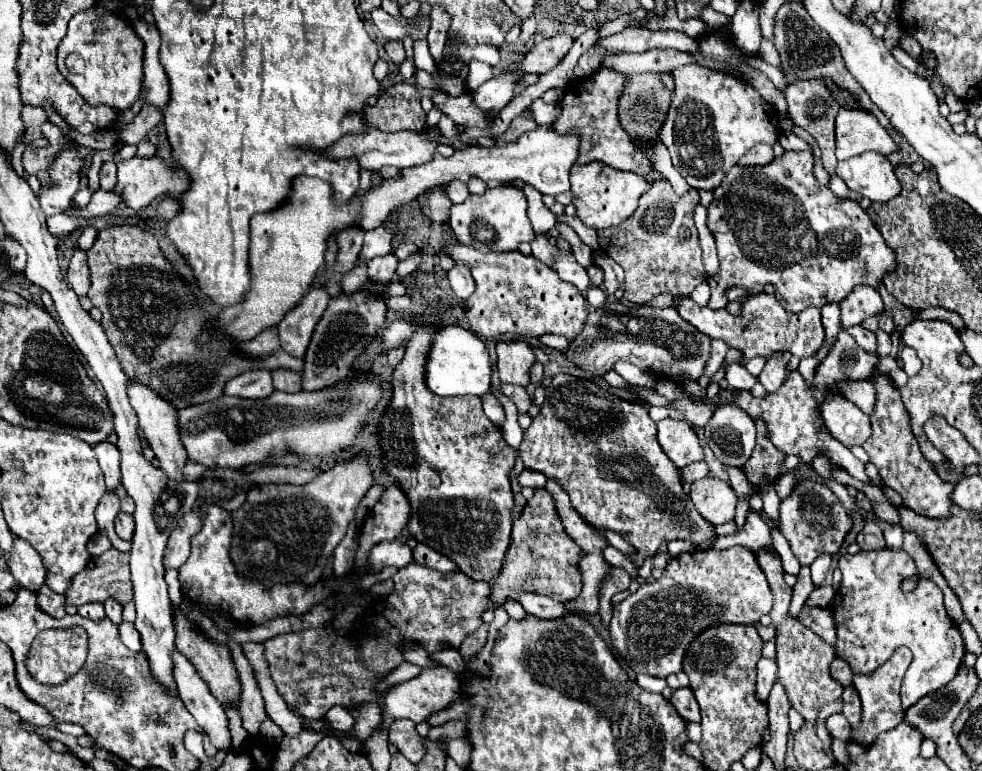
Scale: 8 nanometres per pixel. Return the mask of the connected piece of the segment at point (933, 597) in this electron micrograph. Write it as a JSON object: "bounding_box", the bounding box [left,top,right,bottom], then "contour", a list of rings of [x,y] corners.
{"bounding_box":[831,549,965,709],"contour":[[[891,549],[859,551],[855,555],[845,553],[839,559],[839,569],[843,573],[843,581],[841,581],[841,587],[835,595],[835,601],[831,605],[833,617],[839,625],[839,629],[837,629],[839,653],[837,655],[847,659],[855,673],[871,673],[879,665],[883,665],[893,655],[893,651],[897,647],[901,647],[901,645],[909,647],[913,653],[913,661],[905,673],[903,685],[901,685],[903,709],[907,709],[911,703],[915,703],[923,695],[941,689],[957,675],[961,661],[963,661],[963,655],[965,655],[965,647],[963,647],[963,639],[959,635],[957,625],[951,621],[951,617],[945,611],[941,589],[929,579],[919,579],[919,585],[913,593],[905,595],[901,591],[901,581],[905,577],[917,575],[917,567],[915,567],[911,555],[907,555],[905,551],[891,551]]]}

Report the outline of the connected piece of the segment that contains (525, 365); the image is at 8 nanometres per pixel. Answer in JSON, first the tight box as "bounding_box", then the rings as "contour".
{"bounding_box":[497,341,535,387],"contour":[[[497,341],[497,373],[501,383],[527,387],[529,369],[535,363],[535,351],[525,341]]]}

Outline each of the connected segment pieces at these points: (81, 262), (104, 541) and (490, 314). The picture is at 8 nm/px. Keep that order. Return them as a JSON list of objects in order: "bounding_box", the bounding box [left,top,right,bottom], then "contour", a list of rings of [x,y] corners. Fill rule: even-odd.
[{"bounding_box":[67,247,91,295],"contour":[[[75,247],[69,267],[67,267],[67,283],[77,295],[85,295],[91,287],[91,275],[89,275],[89,263],[87,263],[87,251]]]},{"bounding_box":[89,531,111,557],"contour":[[[99,531],[91,541],[89,541],[89,553],[95,557],[95,555],[101,555],[105,551],[111,549],[111,541],[107,539],[107,535],[103,531]]]},{"bounding_box":[441,243,589,341],"contour":[[[459,243],[445,245],[441,251],[451,255],[455,263],[467,265],[473,273],[477,289],[465,303],[465,315],[479,337],[495,339],[503,333],[541,337],[543,333],[555,333],[573,341],[583,331],[589,317],[587,299],[575,285],[561,281],[553,269],[547,269],[533,255],[523,255],[521,251],[481,253]]]}]

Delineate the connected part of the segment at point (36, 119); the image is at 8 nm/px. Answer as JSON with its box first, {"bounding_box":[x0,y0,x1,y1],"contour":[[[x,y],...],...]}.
{"bounding_box":[21,105,47,127],"contour":[[[25,105],[21,111],[21,119],[25,121],[27,127],[39,127],[43,121],[47,121],[47,115],[41,107],[35,105]]]}

